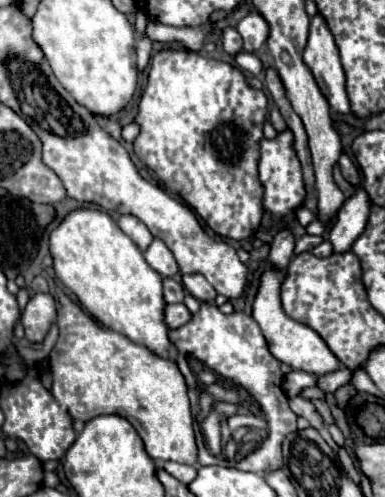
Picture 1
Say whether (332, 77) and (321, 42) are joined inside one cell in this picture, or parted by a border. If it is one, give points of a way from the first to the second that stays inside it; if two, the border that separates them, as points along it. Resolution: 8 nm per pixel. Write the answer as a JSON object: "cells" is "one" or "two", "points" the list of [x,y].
{"cells":"one","points":[[319,60]]}

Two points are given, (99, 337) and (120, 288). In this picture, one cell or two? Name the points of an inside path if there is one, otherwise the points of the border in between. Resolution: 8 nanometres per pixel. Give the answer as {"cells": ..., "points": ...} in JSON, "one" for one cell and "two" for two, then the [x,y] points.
{"cells":"two","points":[[76,301],[102,327],[114,330],[131,340],[131,342],[148,348],[159,358],[173,358]]}

